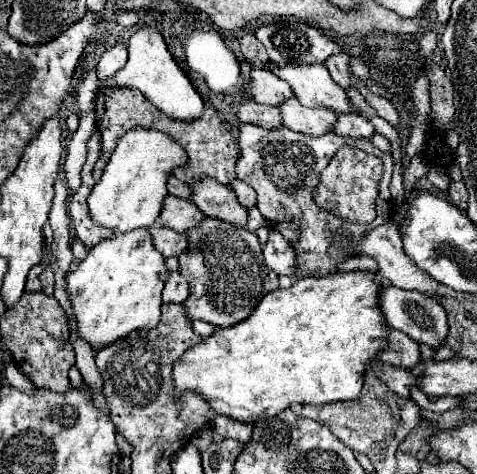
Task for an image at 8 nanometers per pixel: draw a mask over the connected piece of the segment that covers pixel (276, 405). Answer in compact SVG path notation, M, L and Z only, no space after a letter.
M336 272L330 276L308 276L308 278L298 278L290 288L286 290L274 290L268 292L260 304L254 308L254 312L230 326L230 328L216 328L216 332L208 338L204 338L202 342L194 344L192 350L188 348L182 356L182 360L178 360L172 368L172 380L174 380L174 390L176 396L180 398L184 394L184 390L194 390L198 396L204 396L204 400L208 402L208 406L220 414L220 416L228 416L232 420L240 420L242 424L256 424L258 420L262 420L264 416L276 416L282 410L286 410L292 404L332 404L338 400L354 400L360 390L362 390L362 382L364 382L364 370L366 364L378 358L378 352L386 346L384 336L386 336L386 322L382 318L382 312L378 308L378 282L376 282L376 274L370 272Z

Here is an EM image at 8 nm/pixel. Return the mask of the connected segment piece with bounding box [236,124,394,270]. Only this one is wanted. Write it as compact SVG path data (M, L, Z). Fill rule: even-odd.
M240 124L238 146L240 146L240 158L236 162L238 180L250 184L258 192L258 204L256 204L258 210L294 246L298 254L298 264L304 270L336 270L336 264L344 260L346 256L350 256L348 254L350 248L346 248L344 236L352 234L358 240L360 234L366 234L368 230L392 218L394 206L392 206L388 186L390 186L392 170L394 170L394 158L392 154L384 154L378 148L374 148L368 140L352 140L352 138L342 138L336 134L308 136L302 132L292 132L286 126L268 130L254 124ZM344 144L360 146L364 152L378 156L384 164L380 192L376 198L378 216L370 224L354 224L348 220L340 220L332 212L326 212L320 206L316 206L312 200L310 188L318 184L320 172L336 154L336 150L342 148Z

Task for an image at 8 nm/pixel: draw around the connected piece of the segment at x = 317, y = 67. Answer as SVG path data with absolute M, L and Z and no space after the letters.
M270 62L268 66L270 72L274 72L278 78L290 84L294 96L302 106L308 108L324 106L334 110L336 114L352 112L346 92L338 84L334 84L324 64L302 64L302 66L288 64L286 68L280 68Z

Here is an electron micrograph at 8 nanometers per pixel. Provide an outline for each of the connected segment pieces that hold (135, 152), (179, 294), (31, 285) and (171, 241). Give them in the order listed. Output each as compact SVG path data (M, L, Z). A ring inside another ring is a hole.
M134 128L126 132L118 140L116 152L106 164L102 180L92 188L92 194L88 198L92 222L110 230L120 228L120 232L152 226L160 216L162 200L168 194L166 180L172 174L172 170L184 162L184 148L166 134L146 128Z
M170 272L168 280L164 284L164 292L162 292L162 300L164 302L176 302L182 304L188 298L190 290L186 280L180 276L180 272Z
M36 264L30 272L28 272L28 280L26 280L26 290L40 290L42 288L42 284L40 284L40 280L38 280L38 276L42 274L42 270L44 270L44 266L42 264Z
M152 226L150 234L152 234L154 248L162 256L178 256L178 254L182 254L186 250L186 234L184 232Z

